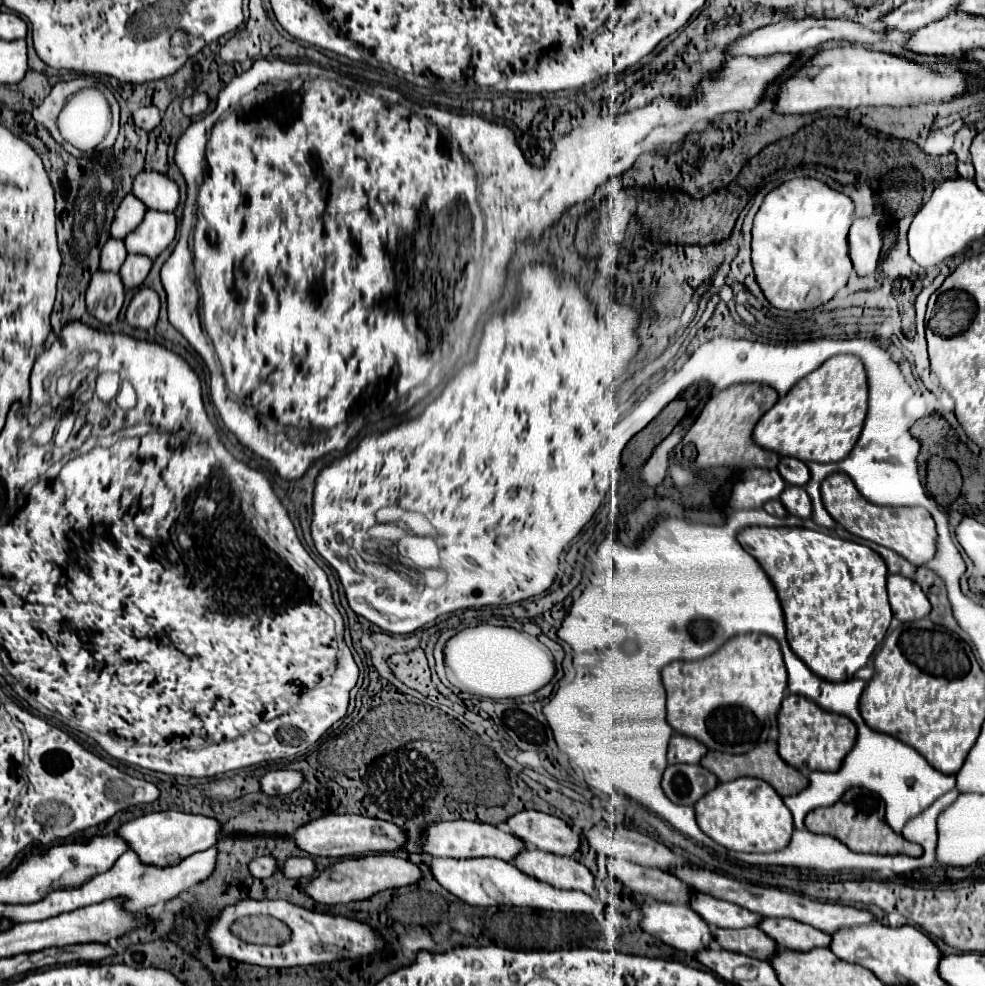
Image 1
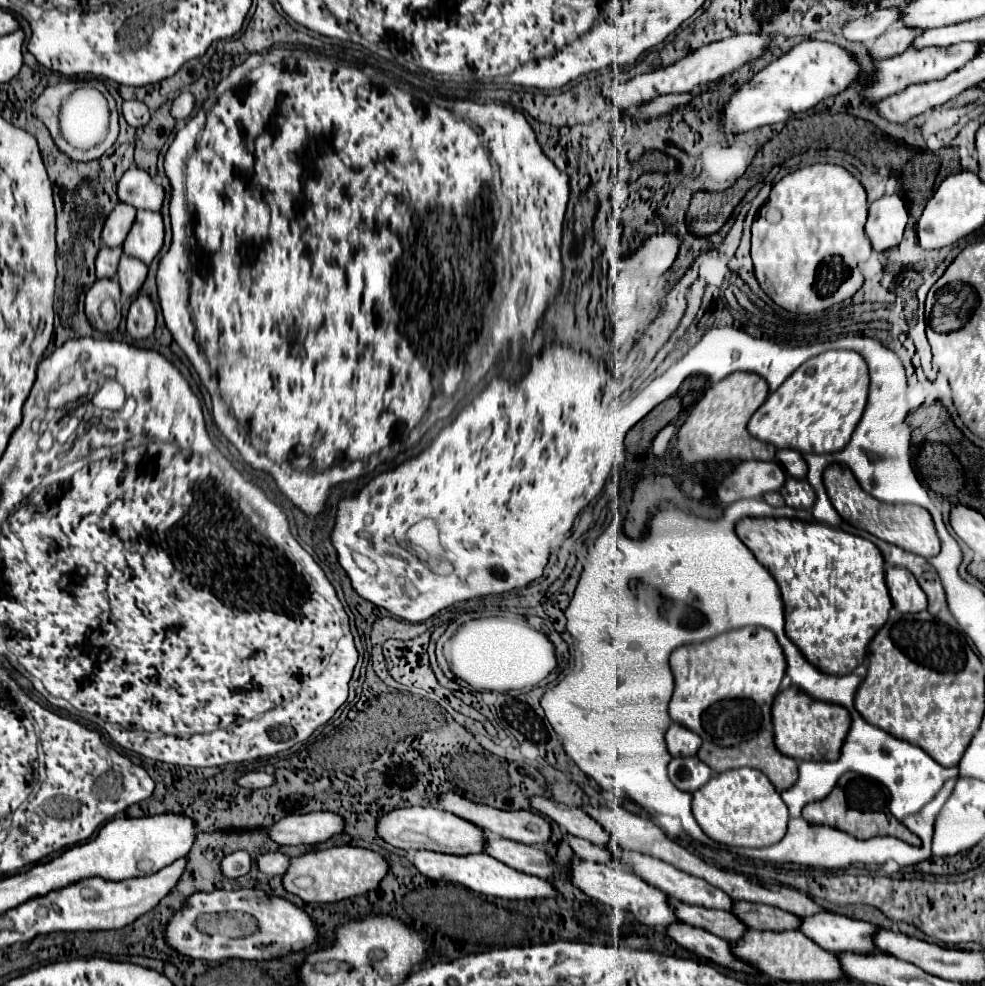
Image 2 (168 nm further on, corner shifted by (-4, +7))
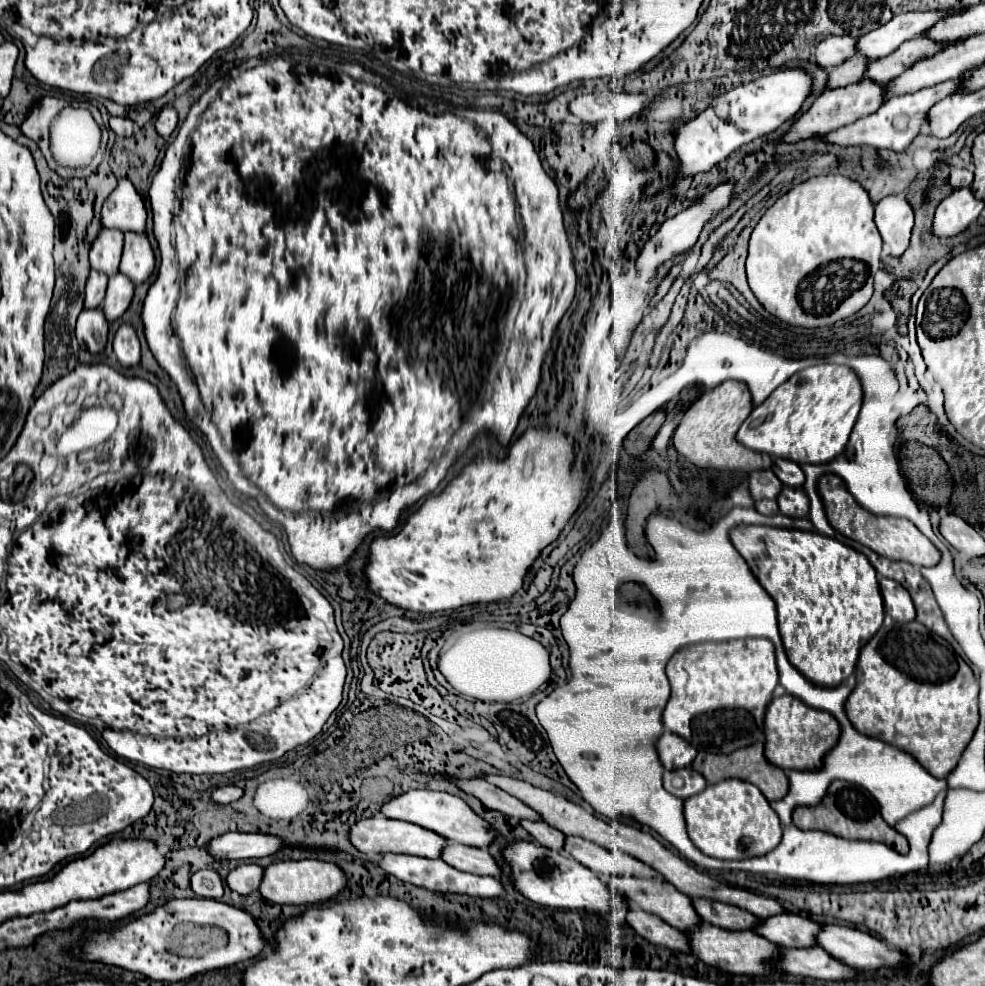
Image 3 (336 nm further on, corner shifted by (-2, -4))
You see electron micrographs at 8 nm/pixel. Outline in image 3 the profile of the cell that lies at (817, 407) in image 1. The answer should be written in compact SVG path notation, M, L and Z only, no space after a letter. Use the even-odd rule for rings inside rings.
M818 364L786 380L766 402L742 422L736 440L756 452L790 458L798 464L824 464L846 446L862 404L862 386L854 370L838 364Z

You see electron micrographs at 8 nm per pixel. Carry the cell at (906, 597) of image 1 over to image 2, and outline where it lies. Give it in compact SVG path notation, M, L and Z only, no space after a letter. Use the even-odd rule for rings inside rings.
M888 567L886 569L886 585L890 589L892 603L902 613L920 613L926 609L928 601L918 585L916 577L902 567Z

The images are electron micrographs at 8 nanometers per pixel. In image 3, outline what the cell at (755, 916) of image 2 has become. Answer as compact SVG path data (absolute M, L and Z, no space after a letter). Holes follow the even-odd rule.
M694 898L694 910L698 910L700 920L720 926L724 930L752 930L758 924L758 918L738 906L722 904L708 898Z

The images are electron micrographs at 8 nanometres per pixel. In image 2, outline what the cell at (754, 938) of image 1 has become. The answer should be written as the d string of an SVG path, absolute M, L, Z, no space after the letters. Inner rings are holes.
M670 899L670 903L674 905L680 921L706 929L730 943L740 941L744 937L744 933L748 931L748 927L736 915L732 915L728 911L714 911L714 909L704 909L704 907L696 907L696 905L686 905L676 899Z

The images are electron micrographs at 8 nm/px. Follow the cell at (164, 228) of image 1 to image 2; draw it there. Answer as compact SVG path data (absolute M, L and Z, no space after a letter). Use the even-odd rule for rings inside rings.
M138 211L136 221L124 241L124 253L144 261L146 265L158 255L164 243L164 219L162 213Z

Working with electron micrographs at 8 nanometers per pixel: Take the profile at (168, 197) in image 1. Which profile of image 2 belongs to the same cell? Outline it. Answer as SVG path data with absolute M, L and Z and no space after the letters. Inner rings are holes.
M132 165L118 183L118 197L124 203L134 205L136 209L162 211L164 203L164 187L156 183L148 171Z

